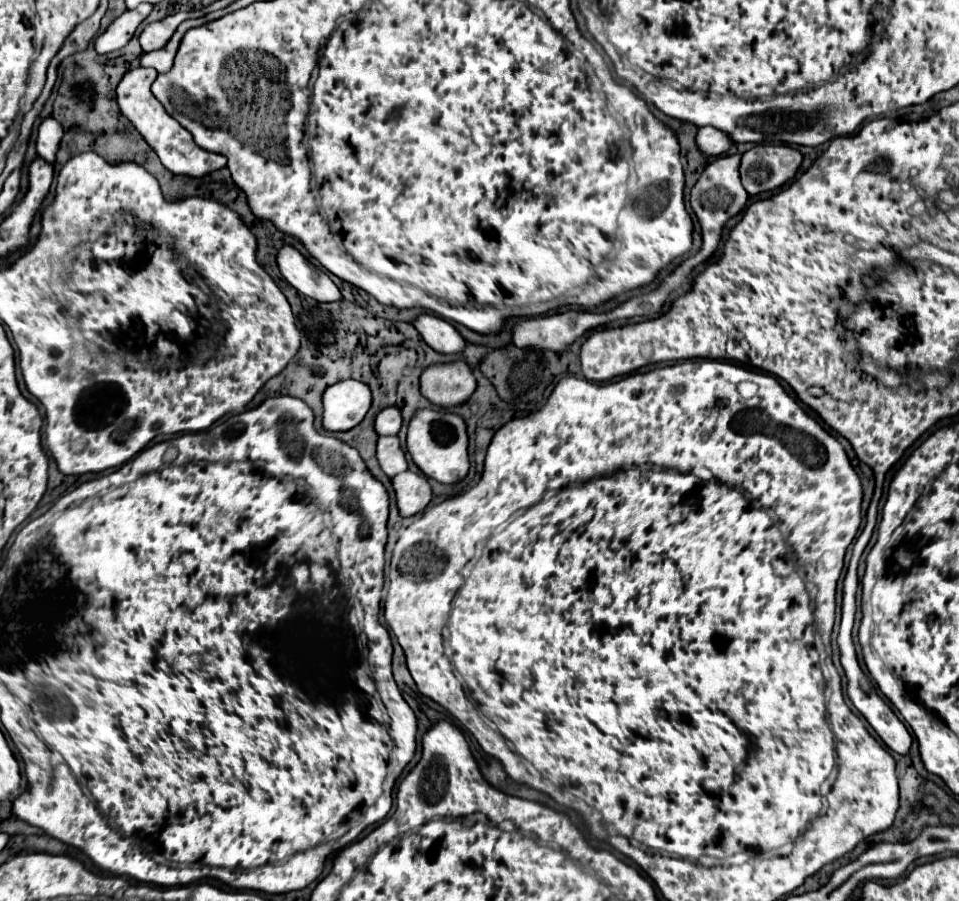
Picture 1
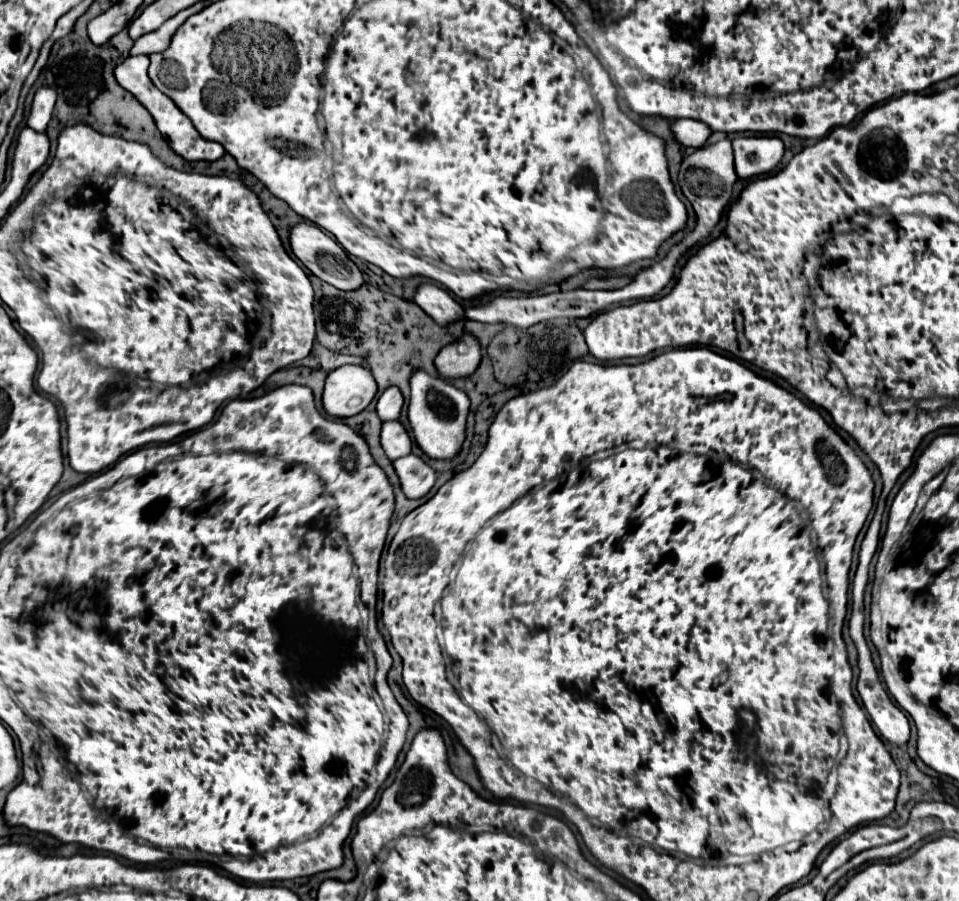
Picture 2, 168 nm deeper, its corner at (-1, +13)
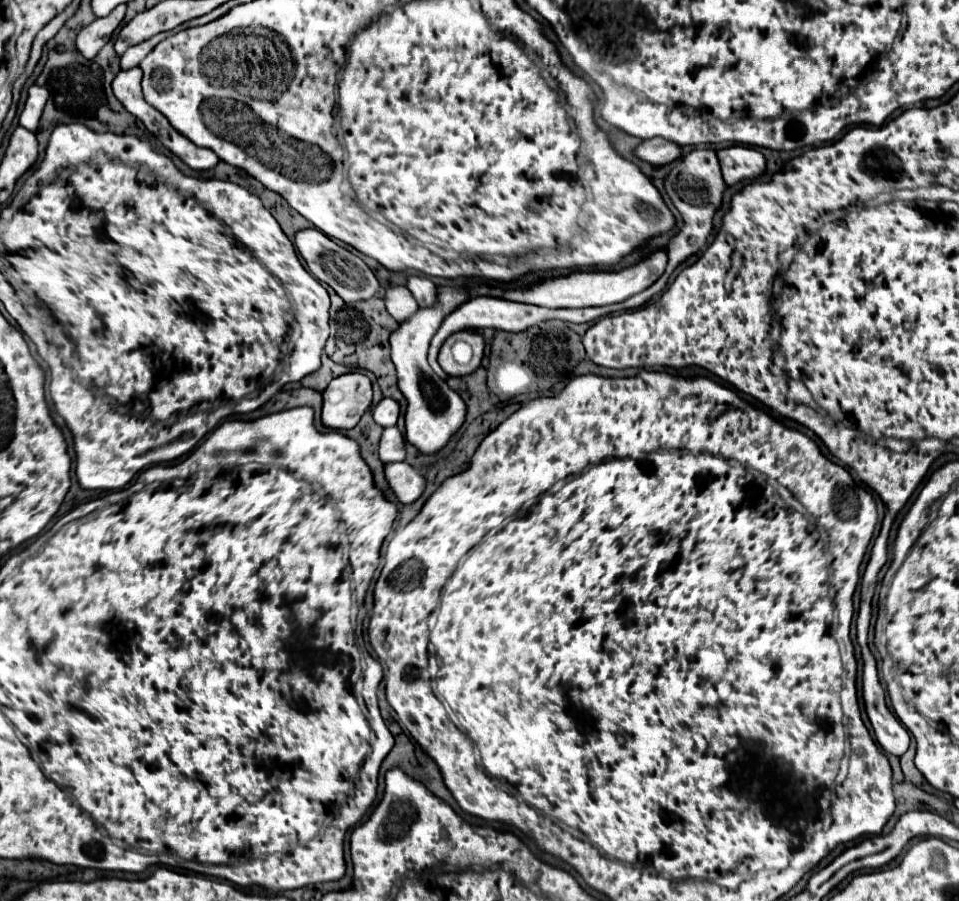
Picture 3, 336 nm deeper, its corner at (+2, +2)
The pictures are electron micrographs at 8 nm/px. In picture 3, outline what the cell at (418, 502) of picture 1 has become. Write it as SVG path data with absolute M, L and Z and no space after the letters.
M407 461L387 463L385 479L401 503L413 503L425 489L425 479Z

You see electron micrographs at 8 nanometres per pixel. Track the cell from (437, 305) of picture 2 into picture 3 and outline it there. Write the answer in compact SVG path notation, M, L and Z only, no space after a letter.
M413 275L407 279L407 287L413 293L413 297L417 299L419 307L431 307L437 299L437 287L433 285L433 281L425 275Z

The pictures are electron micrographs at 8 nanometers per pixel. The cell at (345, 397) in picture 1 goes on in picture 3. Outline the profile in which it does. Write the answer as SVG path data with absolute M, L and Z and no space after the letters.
M363 373L335 377L323 391L323 425L335 431L353 429L373 399L371 381Z

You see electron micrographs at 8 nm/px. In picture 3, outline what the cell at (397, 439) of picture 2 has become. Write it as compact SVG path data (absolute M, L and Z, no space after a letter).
M387 427L383 431L379 457L383 463L393 463L393 461L405 459L405 439L397 427Z

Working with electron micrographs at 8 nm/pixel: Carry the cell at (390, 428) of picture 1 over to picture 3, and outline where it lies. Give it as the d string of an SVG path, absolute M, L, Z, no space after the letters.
M381 399L381 403L373 409L373 419L381 427L395 425L397 417L399 417L399 405L395 399Z

